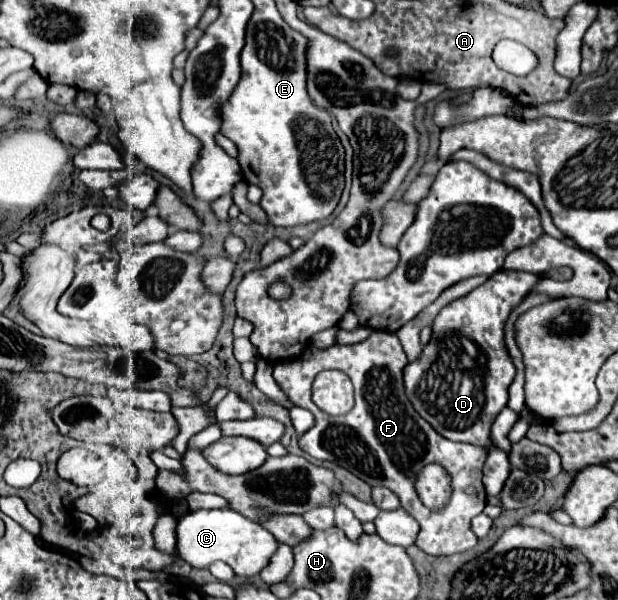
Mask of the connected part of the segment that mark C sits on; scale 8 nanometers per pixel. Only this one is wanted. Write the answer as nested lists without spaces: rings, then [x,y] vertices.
[[[197,509],[177,517],[177,553],[183,561],[193,567],[209,567],[215,561],[231,565],[235,575],[251,577],[257,575],[271,559],[277,549],[277,539],[263,529],[259,523],[243,517],[241,513],[225,509]]]

